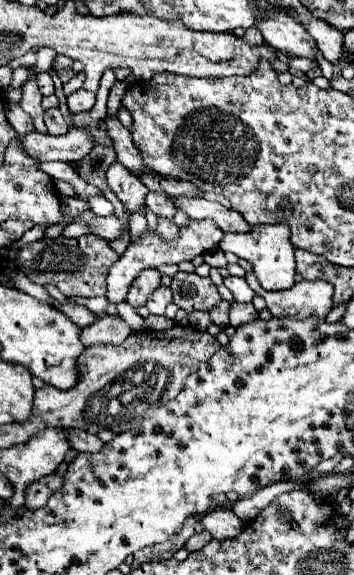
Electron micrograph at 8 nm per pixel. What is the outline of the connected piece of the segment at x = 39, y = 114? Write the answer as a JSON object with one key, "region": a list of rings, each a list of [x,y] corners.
{"region":[[[33,75],[29,77],[29,81],[23,85],[23,99],[21,99],[21,107],[31,115],[35,131],[39,133],[47,133],[47,127],[43,123],[43,107],[41,107],[41,93],[33,81]]]}

